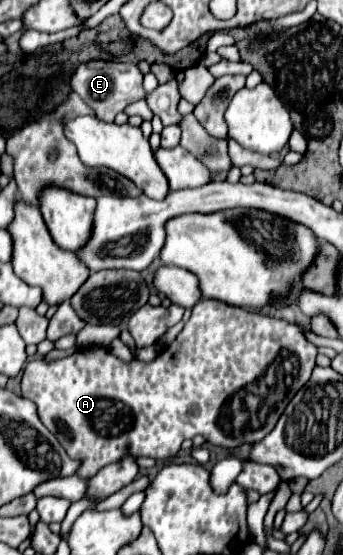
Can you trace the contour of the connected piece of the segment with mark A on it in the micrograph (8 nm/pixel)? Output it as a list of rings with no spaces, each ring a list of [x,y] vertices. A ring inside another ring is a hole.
[[[200,301],[194,305],[192,317],[176,341],[152,363],[124,363],[102,347],[54,361],[46,361],[44,357],[32,359],[24,367],[22,397],[36,405],[42,423],[58,437],[66,453],[82,461],[76,475],[90,479],[104,465],[120,461],[126,453],[132,457],[168,459],[178,453],[184,439],[192,439],[194,435],[202,435],[208,443],[226,449],[264,439],[274,429],[288,401],[310,379],[316,353],[318,347],[306,341],[294,323],[238,309],[222,301]]]

